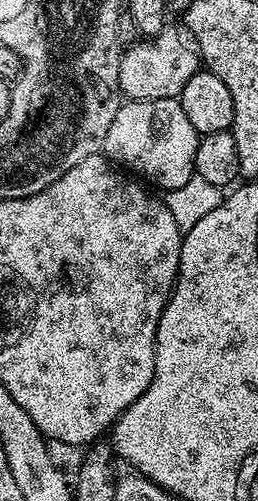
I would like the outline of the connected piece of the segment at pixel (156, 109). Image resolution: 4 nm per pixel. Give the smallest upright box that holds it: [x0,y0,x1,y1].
[102,99,199,192]

